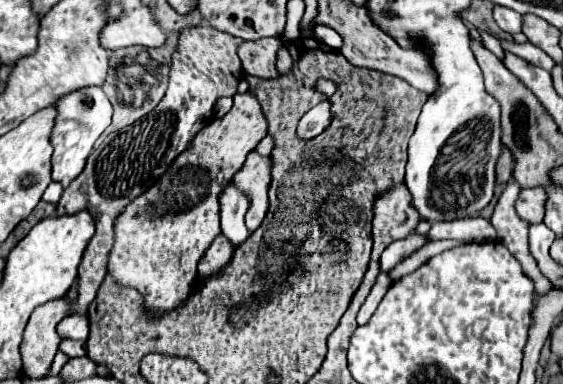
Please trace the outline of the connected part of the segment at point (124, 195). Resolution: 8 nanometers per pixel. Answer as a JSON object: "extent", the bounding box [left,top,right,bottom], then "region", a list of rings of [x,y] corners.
{"extent":[56,27,242,313],"region":[[[190,27],[180,31],[177,49],[171,59],[168,89],[158,107],[126,129],[110,133],[88,157],[80,177],[76,177],[62,193],[56,207],[58,215],[90,211],[96,221],[96,235],[86,247],[78,269],[78,299],[74,313],[86,311],[96,297],[108,269],[108,255],[114,247],[114,221],[126,205],[148,191],[174,163],[178,153],[190,149],[196,133],[214,119],[212,107],[220,97],[232,97],[242,79],[242,65],[236,55],[240,37],[232,37],[214,27]]]}

